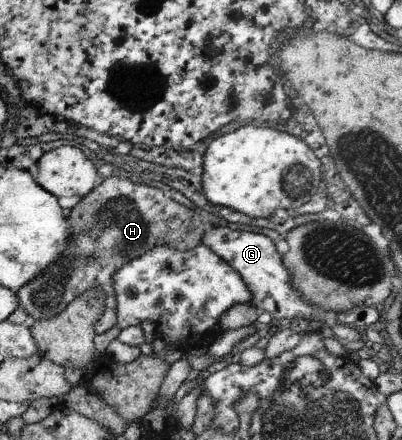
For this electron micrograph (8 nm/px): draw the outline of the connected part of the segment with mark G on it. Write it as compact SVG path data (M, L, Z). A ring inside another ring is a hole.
M213 226L213 230L202 235L201 244L209 247L209 250L220 255L225 262L230 263L241 275L247 289L252 293L250 302L255 305L259 312L269 312L272 318L309 318L311 314L317 314L318 307L306 303L300 295L291 288L290 274L281 260L281 255L275 249L276 242L265 234L259 232L247 232L232 230L227 226Z

